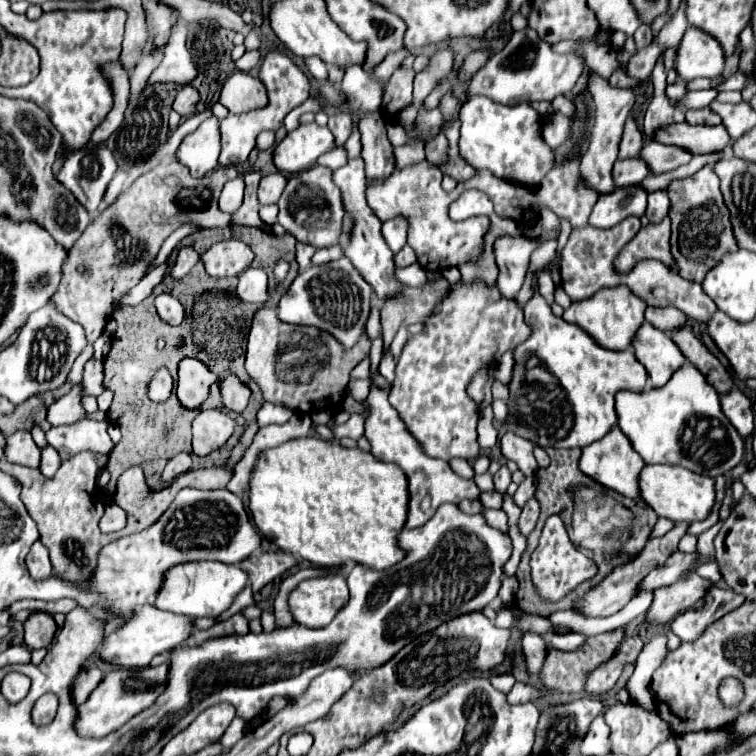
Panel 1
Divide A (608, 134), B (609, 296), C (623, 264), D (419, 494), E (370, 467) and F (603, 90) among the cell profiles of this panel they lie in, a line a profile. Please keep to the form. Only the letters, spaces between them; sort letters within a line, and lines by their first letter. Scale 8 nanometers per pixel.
A F
B
C
D
E

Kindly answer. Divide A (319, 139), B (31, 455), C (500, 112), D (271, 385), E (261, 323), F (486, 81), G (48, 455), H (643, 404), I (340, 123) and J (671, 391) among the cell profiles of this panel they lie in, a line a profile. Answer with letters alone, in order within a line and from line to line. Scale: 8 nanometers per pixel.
A
B
C
D E
F
G
H J
I

